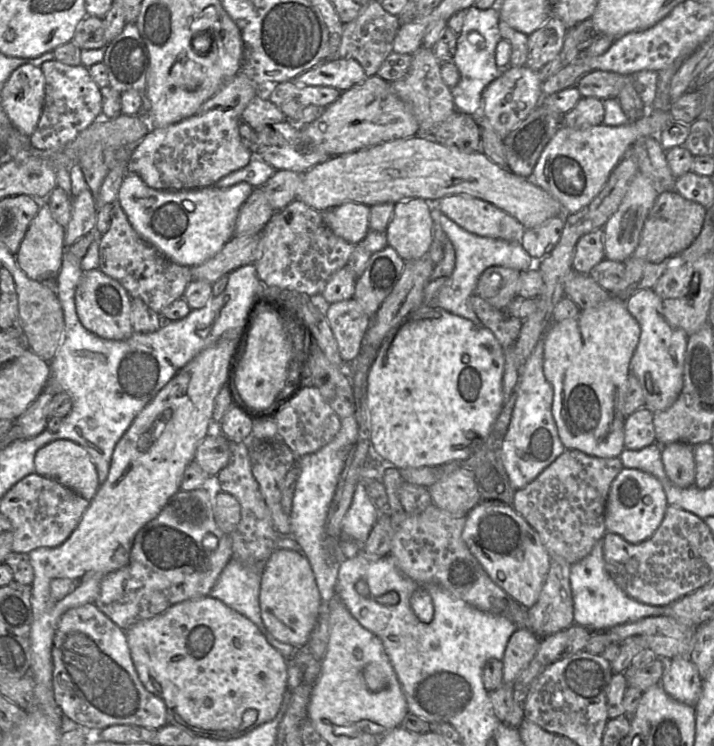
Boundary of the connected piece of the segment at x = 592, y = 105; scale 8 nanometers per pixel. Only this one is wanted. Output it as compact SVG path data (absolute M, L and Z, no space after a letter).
M581 97L578 103L561 118L561 125L573 129L584 129L601 124L604 118L603 100Z

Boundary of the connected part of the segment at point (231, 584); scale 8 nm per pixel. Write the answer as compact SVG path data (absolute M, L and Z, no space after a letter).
M231 559L221 572L209 596L250 619L267 641L285 658L290 659L298 648L277 640L266 628L260 610L260 572L238 560Z

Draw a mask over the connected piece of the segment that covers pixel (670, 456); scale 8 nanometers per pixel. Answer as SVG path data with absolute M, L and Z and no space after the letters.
M674 442L662 446L662 461L668 478L681 488L695 485L694 445Z

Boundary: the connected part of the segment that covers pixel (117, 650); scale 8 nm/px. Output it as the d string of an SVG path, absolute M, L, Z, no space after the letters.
M94 603L71 608L61 616L53 638L52 686L62 714L83 728L102 730L112 725L129 724L158 730L167 724L164 701L144 687L136 672L126 632Z

